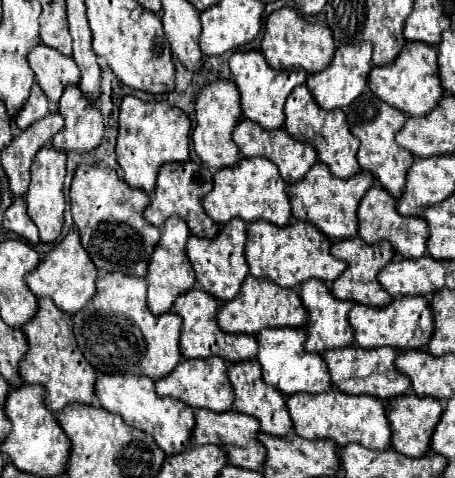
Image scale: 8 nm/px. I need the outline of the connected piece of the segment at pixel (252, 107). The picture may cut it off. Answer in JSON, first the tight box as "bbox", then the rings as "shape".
{"bbox":[230,50,308,130],"shape":[[[258,50],[234,52],[230,56],[230,72],[234,76],[234,84],[240,90],[242,114],[266,130],[274,130],[284,124],[284,102],[296,86],[306,82],[306,76],[308,76],[304,68],[288,68],[288,70],[270,68],[262,52]]]}

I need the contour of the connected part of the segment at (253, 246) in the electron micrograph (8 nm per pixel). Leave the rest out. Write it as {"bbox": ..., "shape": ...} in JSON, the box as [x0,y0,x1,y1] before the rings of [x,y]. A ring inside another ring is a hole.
{"bbox":[246,220,346,290],"shape":[[[266,220],[252,222],[246,234],[246,262],[250,276],[272,280],[290,290],[296,290],[304,280],[310,278],[330,284],[346,270],[342,260],[334,260],[334,256],[330,256],[330,240],[322,236],[316,226],[300,220],[286,226],[274,226]]]}

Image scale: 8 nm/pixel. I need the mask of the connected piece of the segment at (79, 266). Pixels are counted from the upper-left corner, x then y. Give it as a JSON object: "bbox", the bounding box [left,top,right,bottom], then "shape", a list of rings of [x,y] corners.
{"bbox":[24,230,96,314],"shape":[[[70,230],[48,254],[40,256],[38,268],[28,272],[24,276],[24,280],[26,280],[26,284],[34,296],[38,296],[38,298],[50,296],[62,312],[74,314],[80,308],[84,308],[86,302],[90,302],[90,298],[96,292],[96,266],[92,264],[90,256],[80,246],[78,232]]]}

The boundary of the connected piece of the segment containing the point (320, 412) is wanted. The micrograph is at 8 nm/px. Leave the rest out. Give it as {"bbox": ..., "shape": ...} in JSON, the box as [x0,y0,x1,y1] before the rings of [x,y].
{"bbox":[286,388,392,450],"shape":[[[332,388],[330,392],[322,392],[318,396],[306,394],[306,392],[288,396],[286,406],[288,406],[290,420],[292,420],[292,428],[302,438],[308,438],[308,440],[330,438],[338,446],[356,442],[370,450],[390,448],[392,430],[386,420],[386,410],[384,410],[382,400],[378,400],[374,396],[350,396],[350,394],[344,394],[336,388]]]}

